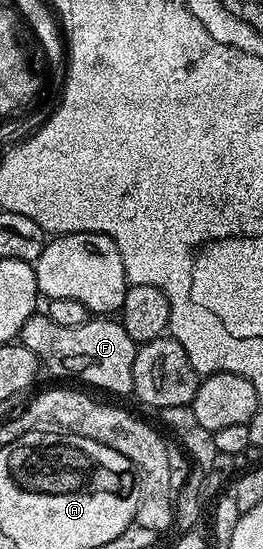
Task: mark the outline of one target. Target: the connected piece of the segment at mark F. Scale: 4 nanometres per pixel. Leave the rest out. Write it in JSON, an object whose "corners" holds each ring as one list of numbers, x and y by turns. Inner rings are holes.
{"corners":[[34,314,22,326,18,337,26,350,40,359,41,365,56,376,69,376,69,381,92,388,105,388,108,392,132,392,134,358,137,344,126,334,123,324,116,318,89,318,82,326,58,326,47,314]]}

